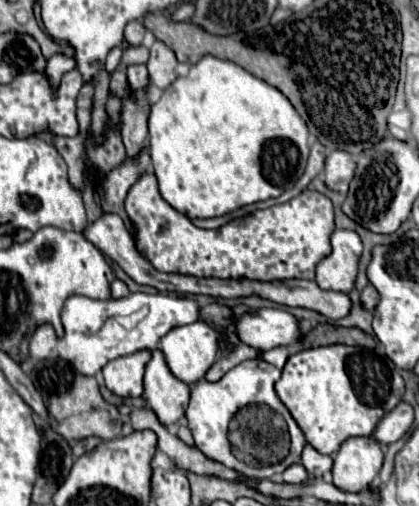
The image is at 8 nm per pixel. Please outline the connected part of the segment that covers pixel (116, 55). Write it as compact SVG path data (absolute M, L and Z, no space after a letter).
M116 47L108 53L108 59L106 59L106 71L112 75L116 71L116 67L120 65L120 59L122 59L122 49Z

